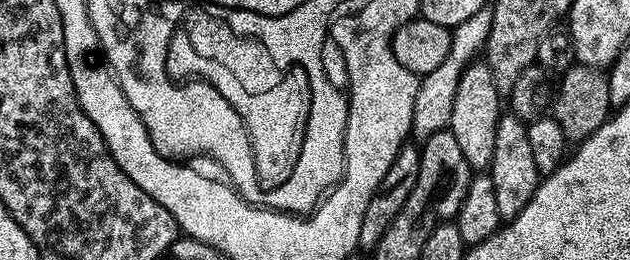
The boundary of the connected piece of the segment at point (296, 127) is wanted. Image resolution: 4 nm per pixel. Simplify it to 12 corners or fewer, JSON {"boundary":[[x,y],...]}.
{"boundary":[[310,89],[232,97],[263,189],[295,178]]}

